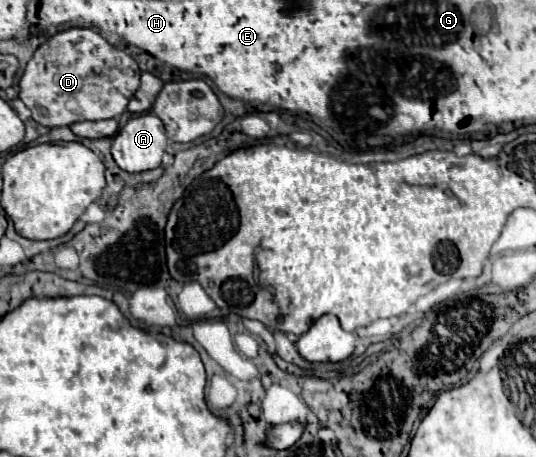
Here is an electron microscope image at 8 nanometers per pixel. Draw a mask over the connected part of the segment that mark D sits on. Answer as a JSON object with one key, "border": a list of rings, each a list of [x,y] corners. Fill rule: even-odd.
{"border":[[[66,29],[36,49],[20,79],[20,99],[32,111],[36,123],[44,127],[62,127],[86,119],[120,117],[138,87],[140,67],[134,57],[112,47],[92,29]],[[48,111],[50,117],[46,119],[44,113]]]}

